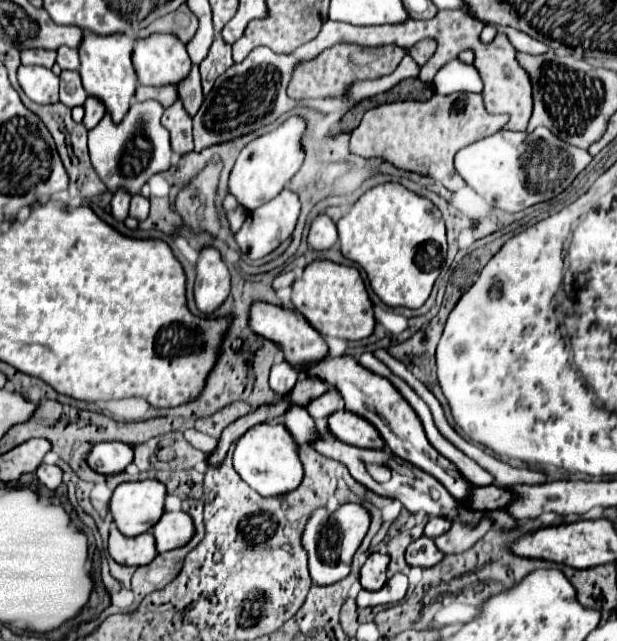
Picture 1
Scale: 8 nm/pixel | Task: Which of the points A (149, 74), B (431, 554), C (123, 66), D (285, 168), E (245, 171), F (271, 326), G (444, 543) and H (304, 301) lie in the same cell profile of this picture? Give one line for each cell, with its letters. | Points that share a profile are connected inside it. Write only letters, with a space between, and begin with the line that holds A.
A
B
C
D E
F
G
H

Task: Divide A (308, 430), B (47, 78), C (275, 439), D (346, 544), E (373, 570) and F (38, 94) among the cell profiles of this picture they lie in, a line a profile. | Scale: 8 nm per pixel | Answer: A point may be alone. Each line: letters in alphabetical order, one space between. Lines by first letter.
A
B F
C
D
E

